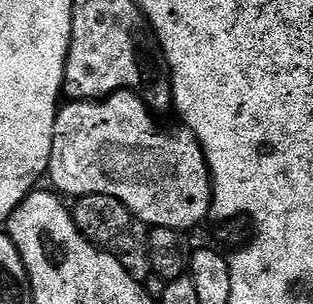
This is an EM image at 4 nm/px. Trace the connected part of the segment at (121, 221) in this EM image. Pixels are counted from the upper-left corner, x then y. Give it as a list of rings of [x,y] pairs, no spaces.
[[[83,195],[73,204],[72,214],[78,232],[86,237],[89,243],[93,243],[100,251],[106,251],[115,255],[128,269],[133,279],[145,281],[150,278],[150,231],[146,224],[141,223],[131,211],[116,197],[107,195]]]

